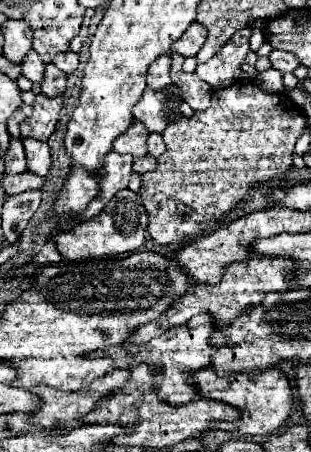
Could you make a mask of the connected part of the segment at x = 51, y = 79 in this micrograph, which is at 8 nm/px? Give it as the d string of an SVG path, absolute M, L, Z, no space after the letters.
M46 64L46 74L42 80L42 94L56 98L62 96L66 90L66 74L62 70L58 70L54 64Z

